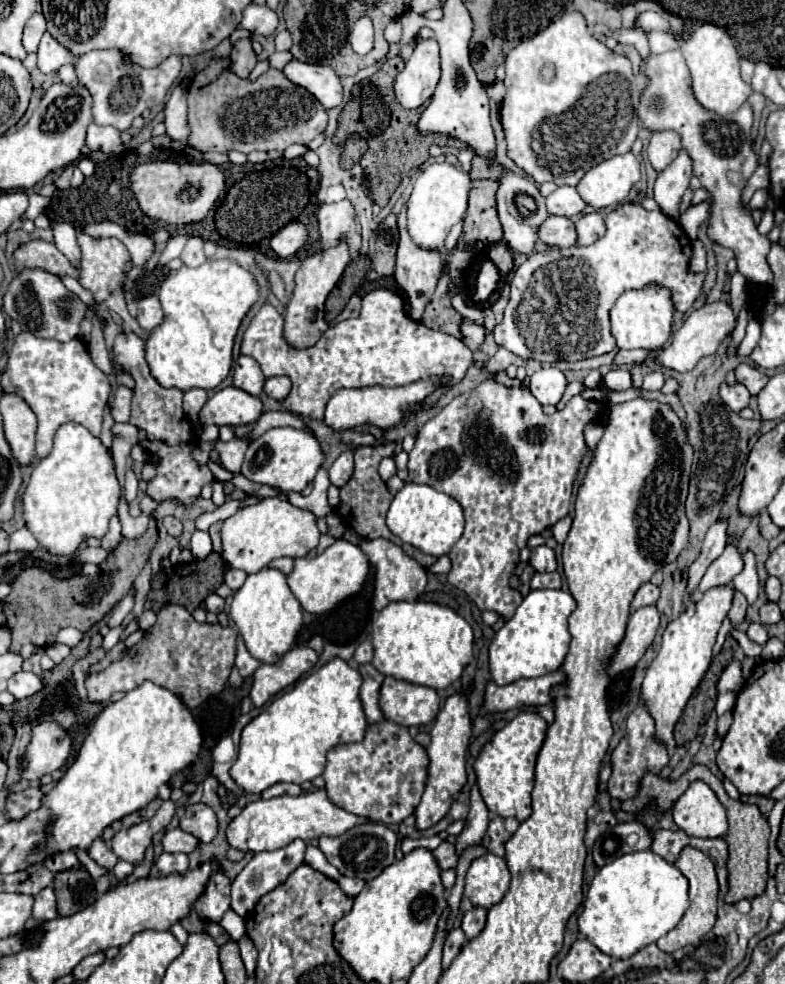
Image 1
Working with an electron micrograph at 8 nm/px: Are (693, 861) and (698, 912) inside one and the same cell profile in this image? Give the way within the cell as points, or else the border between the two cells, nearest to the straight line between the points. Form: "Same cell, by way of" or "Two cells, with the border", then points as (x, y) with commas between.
Same cell, by way of (703, 899)

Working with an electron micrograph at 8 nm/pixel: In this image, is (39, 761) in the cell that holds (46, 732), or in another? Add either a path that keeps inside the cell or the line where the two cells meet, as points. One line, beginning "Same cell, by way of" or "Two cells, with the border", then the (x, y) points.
Same cell, by way of (45, 747)

